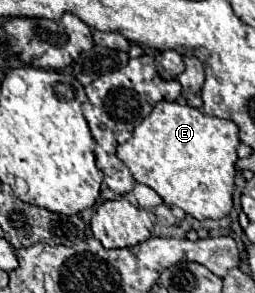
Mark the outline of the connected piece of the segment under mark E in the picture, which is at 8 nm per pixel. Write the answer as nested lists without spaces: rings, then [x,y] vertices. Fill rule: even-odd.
[[[159,102],[153,112],[133,130],[133,136],[117,148],[117,158],[127,164],[133,178],[151,186],[167,206],[179,206],[197,220],[223,218],[229,214],[233,202],[233,180],[239,146],[239,128],[231,120],[207,116],[197,108],[179,102]]]

